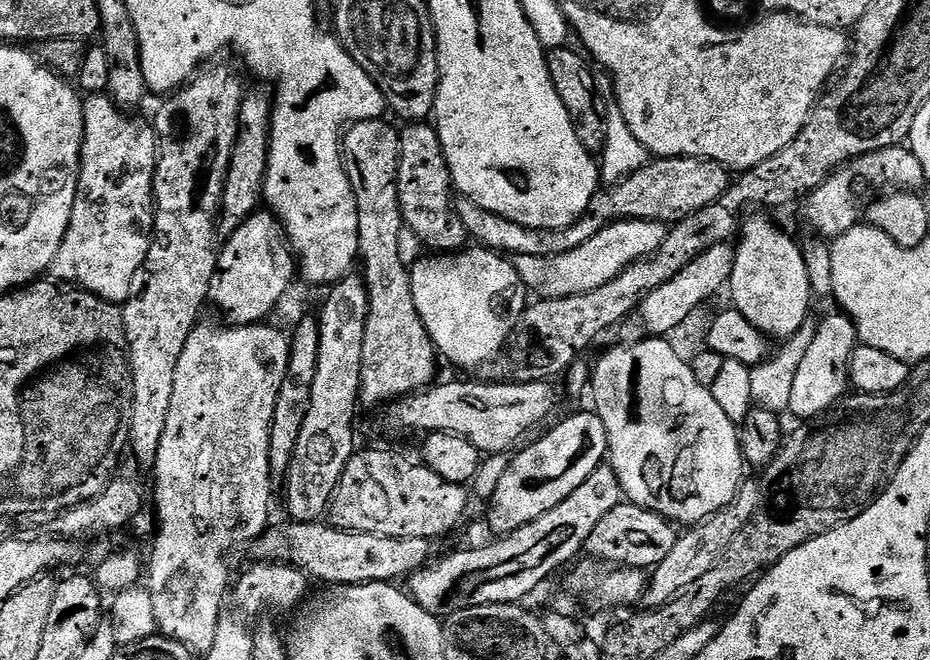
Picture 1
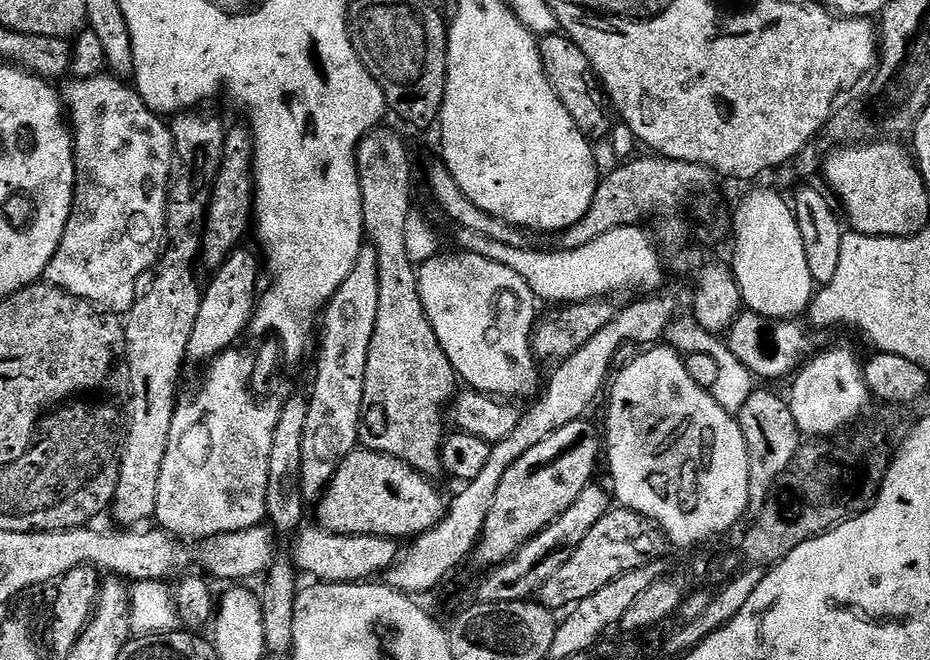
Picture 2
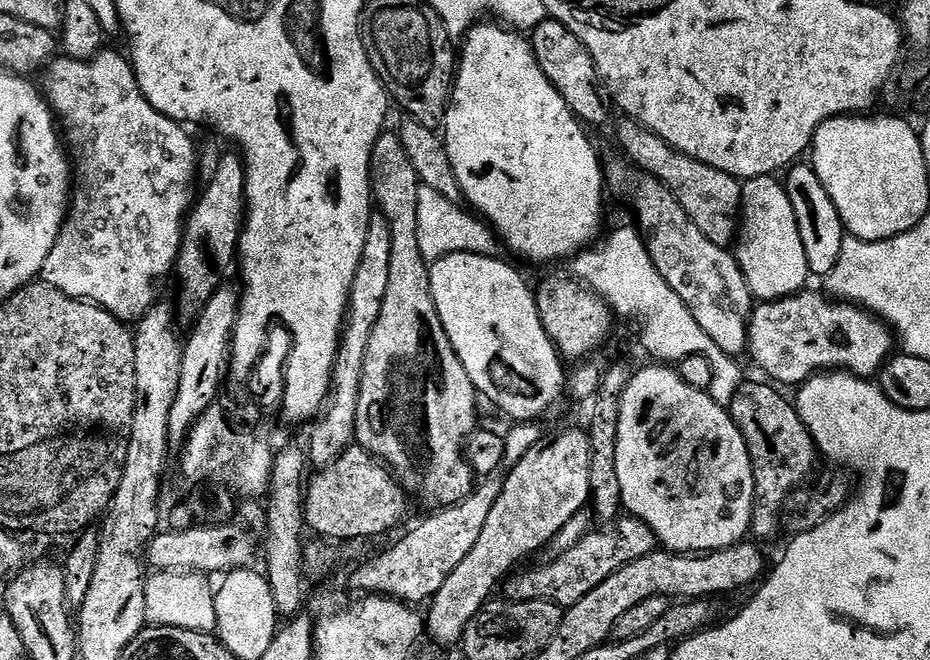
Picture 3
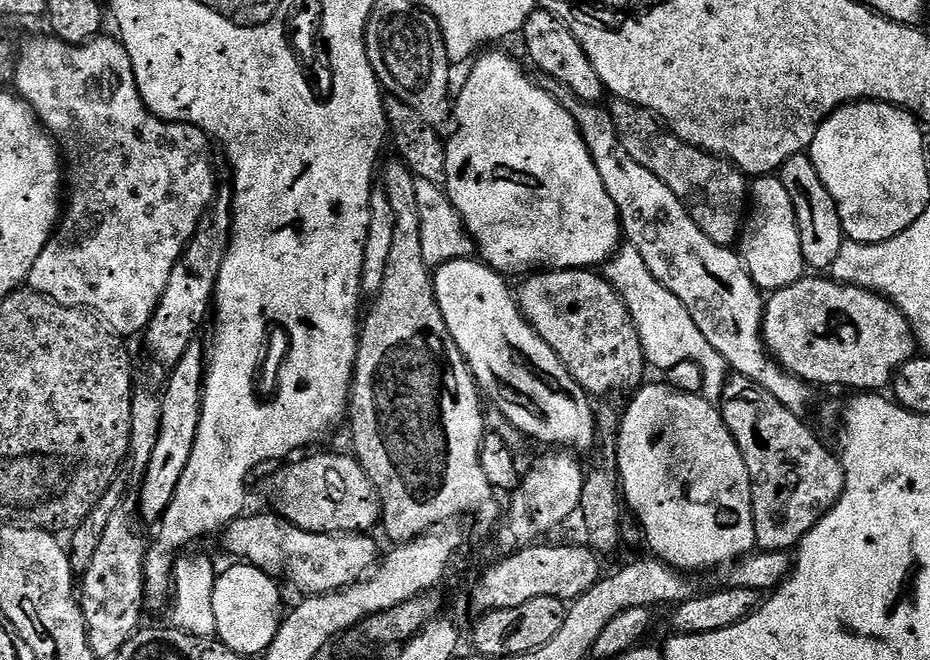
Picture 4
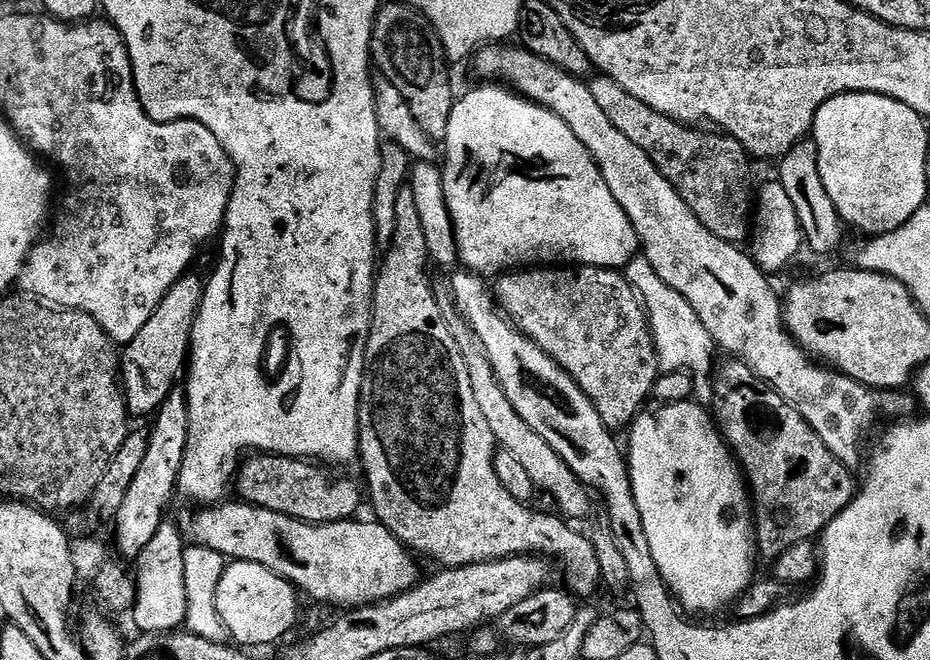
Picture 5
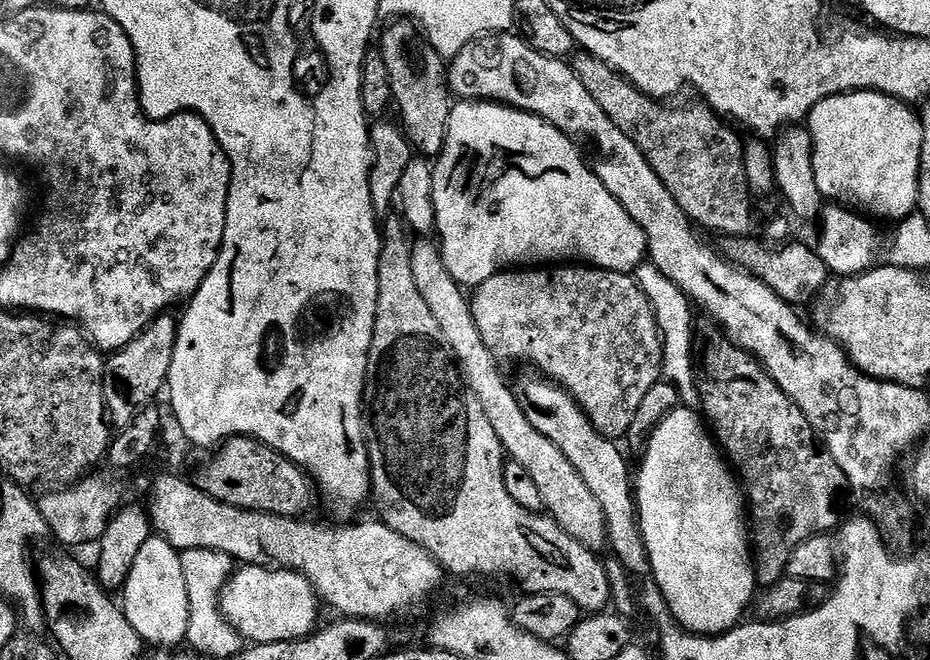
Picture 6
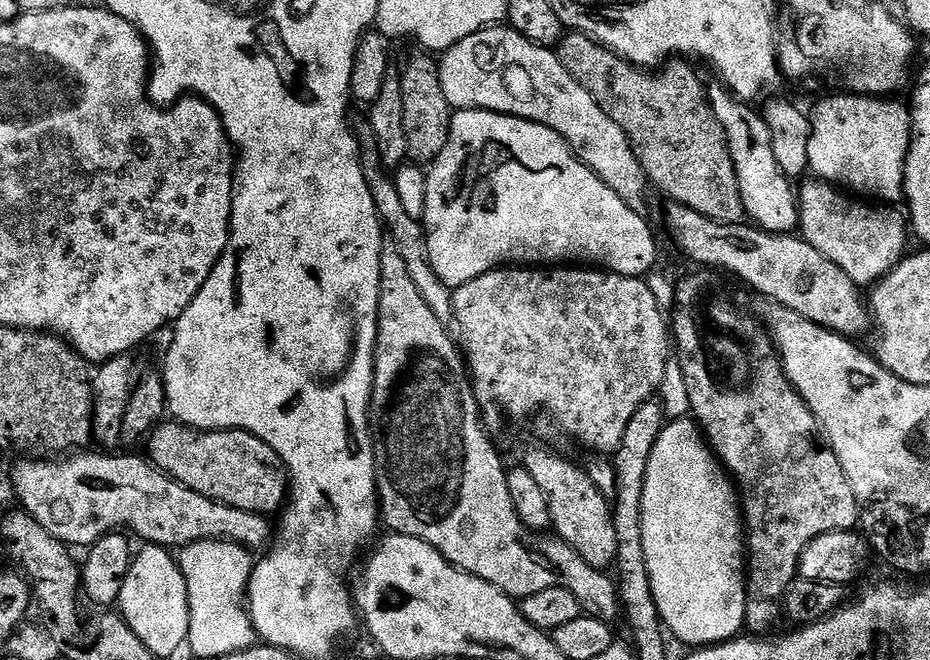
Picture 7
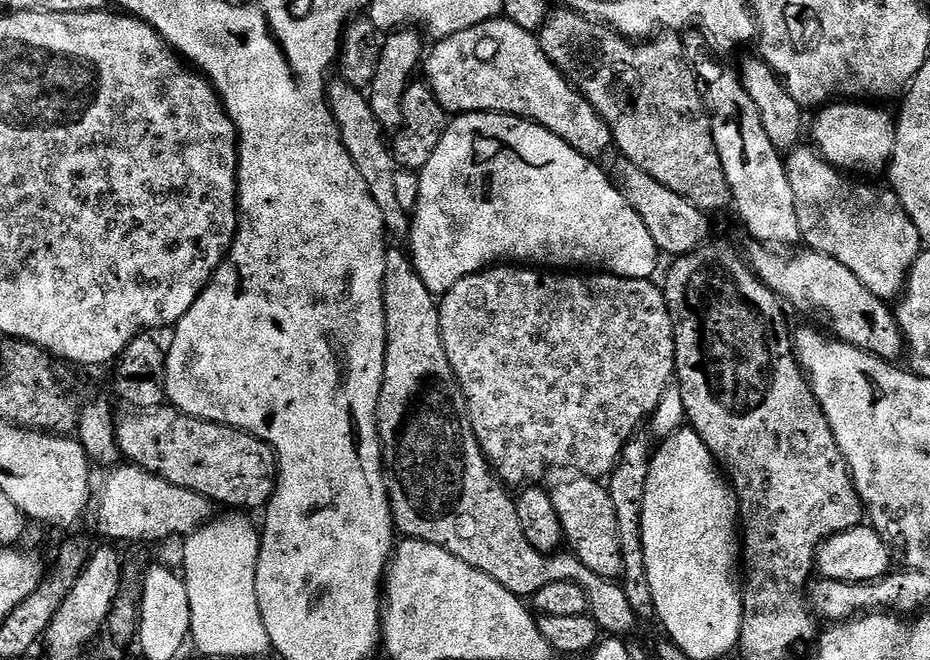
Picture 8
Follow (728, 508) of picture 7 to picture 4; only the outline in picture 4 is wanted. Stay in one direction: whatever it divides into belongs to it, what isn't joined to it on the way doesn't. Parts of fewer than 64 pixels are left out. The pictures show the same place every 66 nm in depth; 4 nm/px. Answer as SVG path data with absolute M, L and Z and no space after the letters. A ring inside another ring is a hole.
M645 383L631 393L632 401L628 409L624 408L621 415L620 438L617 442L617 466L620 473L623 499L627 507L636 511L639 527L642 529L643 539L653 548L655 555L666 564L679 568L689 574L696 574L699 568L716 568L719 564L731 565L733 562L749 555L756 548L756 535L754 534L754 518L752 517L752 479L750 470L746 470L746 462L740 453L738 442L730 434L730 430L724 421L723 411L717 405L705 400L703 395L691 396L675 392L667 383Z

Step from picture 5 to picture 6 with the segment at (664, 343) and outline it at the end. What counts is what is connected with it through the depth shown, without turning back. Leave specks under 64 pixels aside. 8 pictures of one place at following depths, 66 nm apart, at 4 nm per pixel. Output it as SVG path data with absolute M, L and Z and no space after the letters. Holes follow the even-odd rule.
M645 262L636 269L634 273L640 288L648 296L650 306L656 315L660 339L664 341L664 371L663 379L673 384L680 395L681 405L685 408L695 409L700 402L700 385L698 383L698 372L694 367L694 356L692 360L692 312L693 305L690 303L684 291L662 270L658 270L651 262Z

